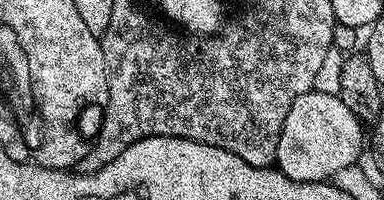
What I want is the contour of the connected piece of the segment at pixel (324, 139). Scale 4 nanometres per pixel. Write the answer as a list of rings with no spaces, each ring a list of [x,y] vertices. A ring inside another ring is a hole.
[[[309,91],[295,101],[277,150],[276,166],[288,179],[304,183],[323,183],[332,180],[339,169],[347,169],[358,162],[361,146],[366,146],[367,131],[361,128],[362,120],[341,100],[340,95]]]

